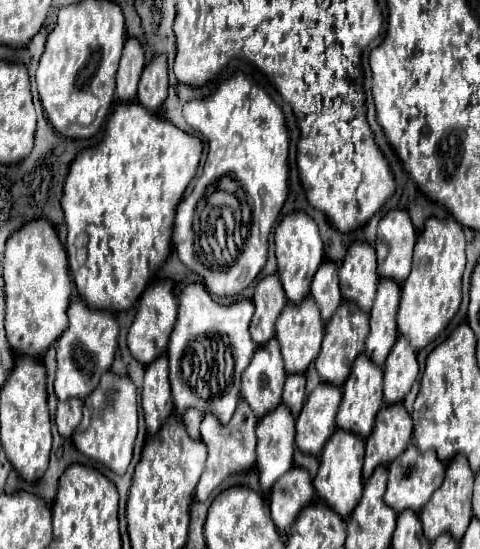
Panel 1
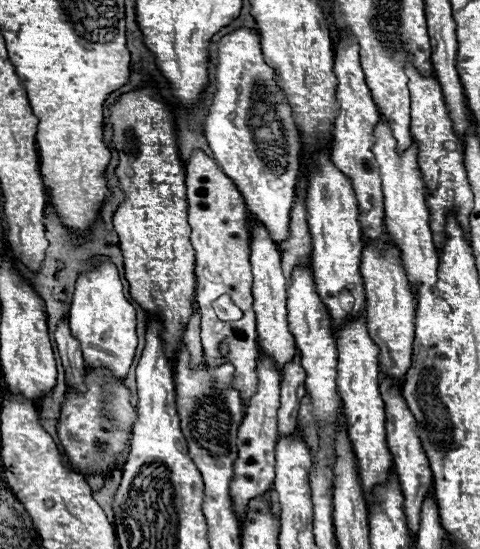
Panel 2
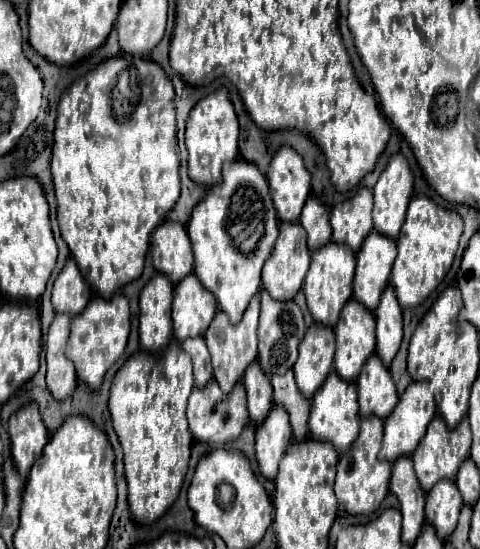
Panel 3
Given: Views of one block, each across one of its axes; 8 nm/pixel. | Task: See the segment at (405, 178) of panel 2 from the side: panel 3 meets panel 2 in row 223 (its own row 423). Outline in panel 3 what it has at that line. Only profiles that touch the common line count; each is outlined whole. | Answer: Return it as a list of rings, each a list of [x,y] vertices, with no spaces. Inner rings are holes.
[[[410,382],[404,394],[400,396],[400,402],[396,404],[394,412],[384,420],[384,440],[380,448],[380,460],[394,462],[402,454],[410,456],[416,450],[422,436],[426,434],[426,426],[434,416],[436,416],[436,400],[434,394],[430,392],[428,382]]]

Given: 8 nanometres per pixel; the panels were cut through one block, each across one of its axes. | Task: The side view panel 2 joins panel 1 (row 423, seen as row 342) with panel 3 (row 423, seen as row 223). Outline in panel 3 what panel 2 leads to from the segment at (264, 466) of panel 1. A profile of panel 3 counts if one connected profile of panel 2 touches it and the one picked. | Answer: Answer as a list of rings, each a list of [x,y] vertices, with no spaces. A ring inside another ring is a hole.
[[[254,360],[254,364],[250,364],[244,372],[242,378],[244,386],[246,386],[246,394],[248,394],[248,412],[250,412],[250,420],[260,424],[266,414],[272,408],[272,388],[270,388],[270,380],[268,376],[262,372],[258,360]]]

